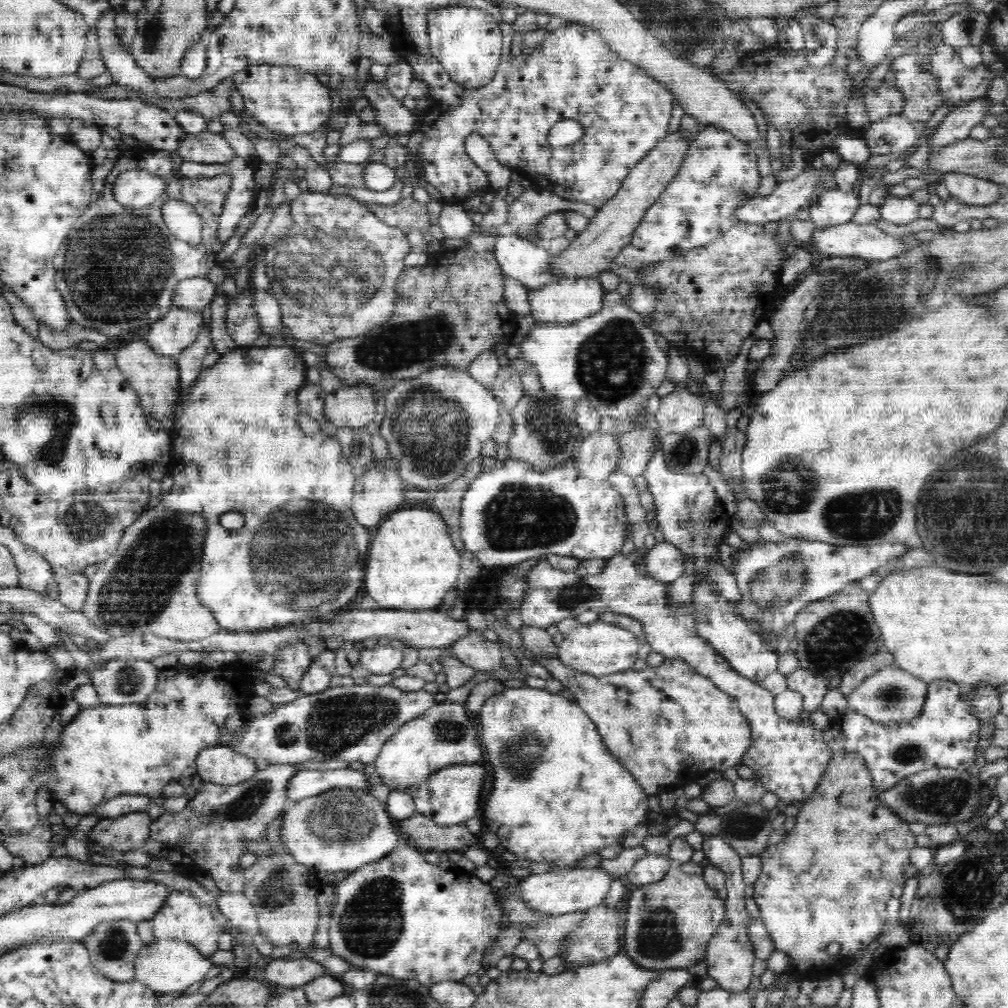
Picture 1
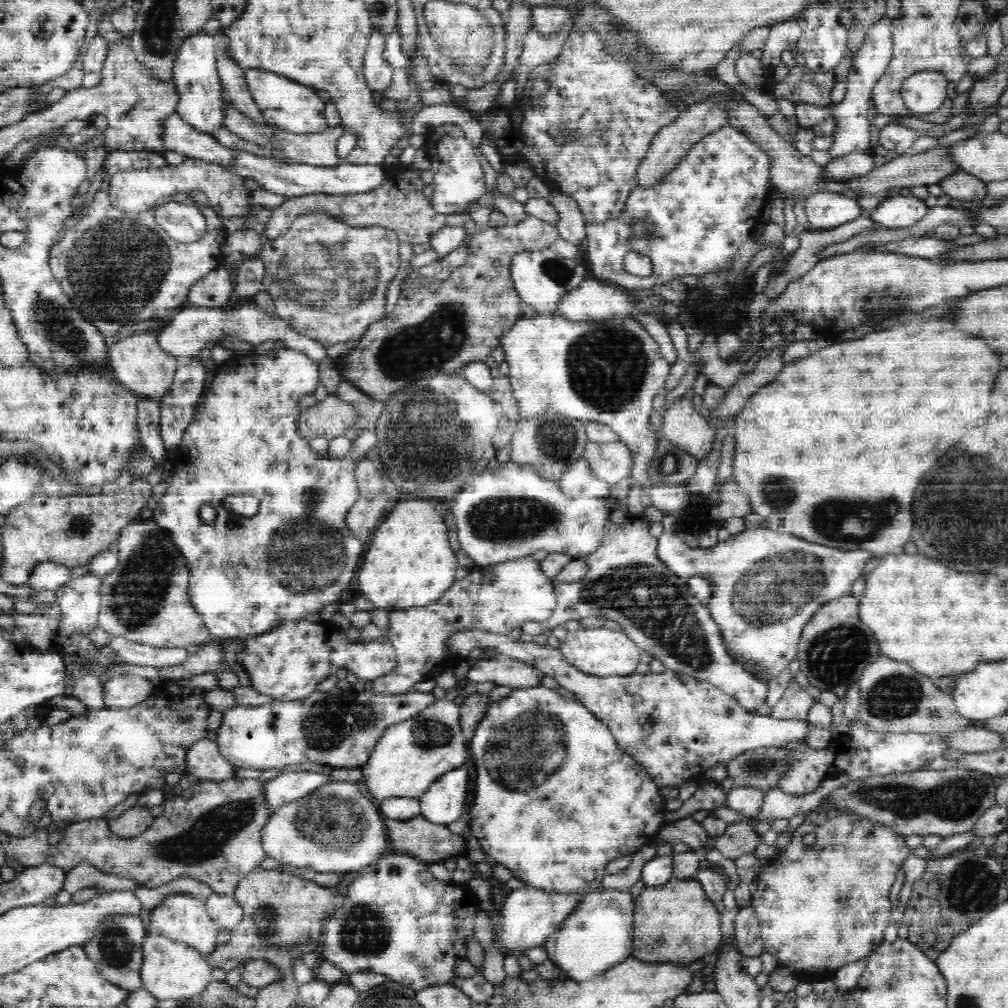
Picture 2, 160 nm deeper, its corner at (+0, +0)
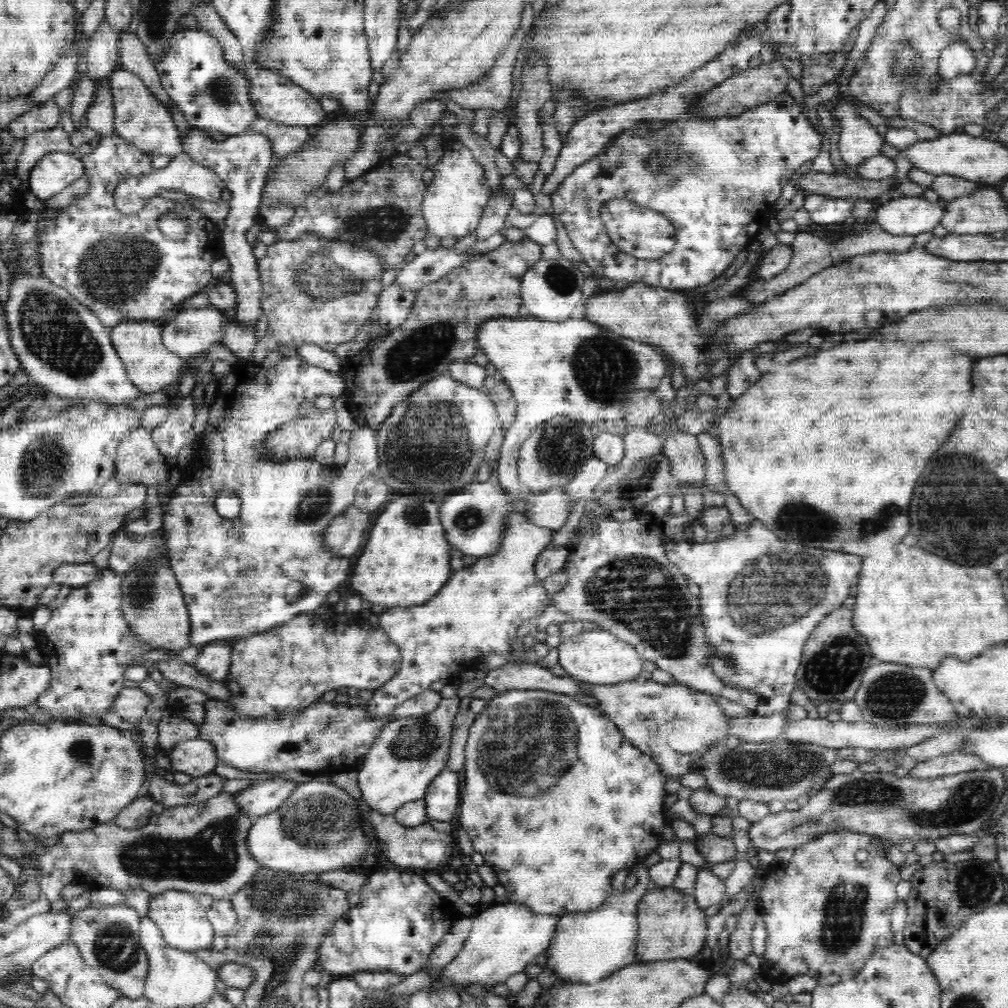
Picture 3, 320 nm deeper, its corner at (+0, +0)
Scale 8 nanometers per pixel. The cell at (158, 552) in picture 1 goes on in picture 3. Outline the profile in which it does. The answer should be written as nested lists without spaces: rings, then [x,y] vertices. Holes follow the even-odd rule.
[[[154,552],[129,572],[122,573],[120,578],[120,612],[124,614],[130,633],[136,640],[154,649],[162,648],[170,652],[180,652],[188,647],[191,636],[190,614],[169,558]]]

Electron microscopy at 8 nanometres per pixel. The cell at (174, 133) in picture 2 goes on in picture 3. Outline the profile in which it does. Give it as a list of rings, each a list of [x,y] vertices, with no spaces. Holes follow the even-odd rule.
[[[191,127],[191,130],[182,140],[184,153],[192,157],[202,166],[211,168],[226,185],[231,192],[229,200],[228,215],[223,221],[225,228],[223,230],[223,253],[229,260],[229,269],[234,291],[237,294],[237,303],[232,311],[232,315],[243,326],[256,326],[258,318],[262,316],[262,298],[261,277],[258,272],[258,263],[253,255],[253,245],[246,238],[248,230],[256,222],[256,216],[259,212],[262,198],[262,189],[267,181],[266,174],[270,168],[270,162],[274,158],[273,145],[271,139],[266,134],[250,132],[245,134],[230,136],[223,142],[216,142],[210,137],[210,134],[201,129]]]

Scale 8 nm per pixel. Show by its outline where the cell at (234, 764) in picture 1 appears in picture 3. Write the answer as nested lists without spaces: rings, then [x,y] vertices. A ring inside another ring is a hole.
[[[198,736],[174,745],[169,752],[166,766],[174,772],[203,777],[214,773],[217,763],[215,746]]]

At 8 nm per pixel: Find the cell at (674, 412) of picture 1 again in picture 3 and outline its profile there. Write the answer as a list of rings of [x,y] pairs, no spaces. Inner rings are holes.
[[[676,432],[664,441],[663,455],[669,460],[669,471],[675,483],[705,486],[706,466],[696,434]]]

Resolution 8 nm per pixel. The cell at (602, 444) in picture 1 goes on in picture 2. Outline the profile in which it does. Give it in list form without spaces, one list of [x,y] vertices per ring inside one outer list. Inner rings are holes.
[[[580,458],[574,464],[570,464],[570,468],[559,478],[558,487],[568,497],[584,495],[608,498],[611,492],[611,485],[591,474],[585,458]]]

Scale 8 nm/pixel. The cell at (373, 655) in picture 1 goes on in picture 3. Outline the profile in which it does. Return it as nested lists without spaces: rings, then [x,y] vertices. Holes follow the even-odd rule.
[[[300,614],[284,626],[276,626],[276,630],[243,637],[231,647],[231,667],[224,680],[231,697],[222,702],[230,703],[235,714],[246,714],[253,718],[264,718],[265,715],[277,714],[280,711],[302,711],[320,700],[328,690],[344,687],[358,690],[378,689],[396,674],[401,664],[399,646],[396,646],[380,627],[374,628],[370,624],[334,624],[332,628],[332,622],[318,620],[310,614]]]

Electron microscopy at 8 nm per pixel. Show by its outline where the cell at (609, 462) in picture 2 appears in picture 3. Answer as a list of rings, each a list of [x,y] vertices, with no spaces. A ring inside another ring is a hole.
[[[595,455],[592,458],[588,458],[582,464],[580,472],[566,486],[566,495],[570,497],[572,508],[582,498],[588,498],[594,494],[594,490],[597,490],[599,484],[606,478],[606,473],[609,468],[610,466],[608,464]]]

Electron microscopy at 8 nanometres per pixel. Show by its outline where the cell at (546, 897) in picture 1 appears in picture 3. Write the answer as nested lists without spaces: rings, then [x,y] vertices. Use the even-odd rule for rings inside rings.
[[[520,902],[501,904],[489,903],[473,916],[472,930],[457,954],[438,976],[440,986],[432,991],[464,991],[473,985],[494,989],[505,984],[510,976],[524,972],[533,959],[542,954],[554,938],[558,916],[555,914],[534,914]]]

